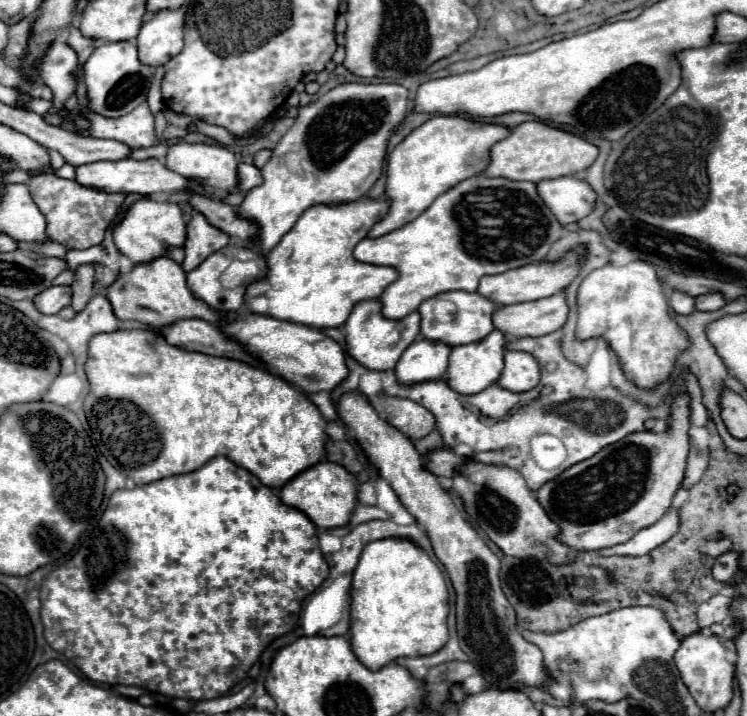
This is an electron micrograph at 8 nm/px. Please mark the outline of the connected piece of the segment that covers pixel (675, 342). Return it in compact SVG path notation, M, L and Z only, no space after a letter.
M630 261L626 265L604 265L592 271L578 289L578 327L576 337L604 337L616 351L622 369L630 381L638 387L652 387L664 381L674 365L676 355L688 347L688 339L680 327L676 327L664 285L656 275L656 269L642 261Z

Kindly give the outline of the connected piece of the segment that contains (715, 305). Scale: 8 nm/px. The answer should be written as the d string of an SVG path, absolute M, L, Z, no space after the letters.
M706 293L706 295L698 295L696 297L696 309L698 311L718 311L726 305L726 297L720 293Z

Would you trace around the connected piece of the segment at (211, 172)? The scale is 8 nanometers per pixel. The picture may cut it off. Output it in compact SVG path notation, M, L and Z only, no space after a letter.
M178 141L172 143L166 155L166 167L180 173L186 179L198 181L202 185L222 189L222 191L232 191L238 187L238 161L230 149L224 145L206 145L206 143L186 143Z

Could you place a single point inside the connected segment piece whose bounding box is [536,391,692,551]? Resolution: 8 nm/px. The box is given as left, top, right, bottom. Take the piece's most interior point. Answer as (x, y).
(603, 501)

